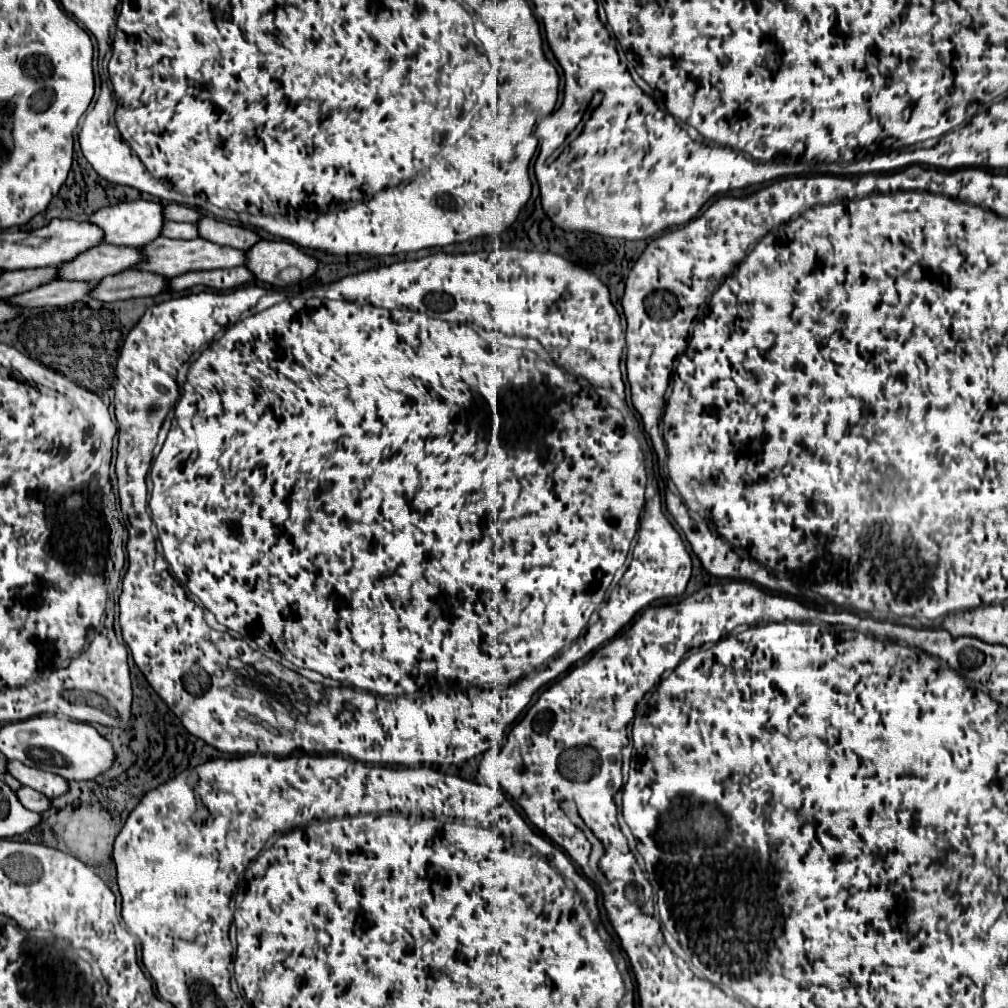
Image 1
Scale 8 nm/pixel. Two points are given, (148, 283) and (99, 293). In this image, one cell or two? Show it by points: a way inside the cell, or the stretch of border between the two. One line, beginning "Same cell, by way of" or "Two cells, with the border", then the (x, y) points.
Same cell, by way of (104, 286)

